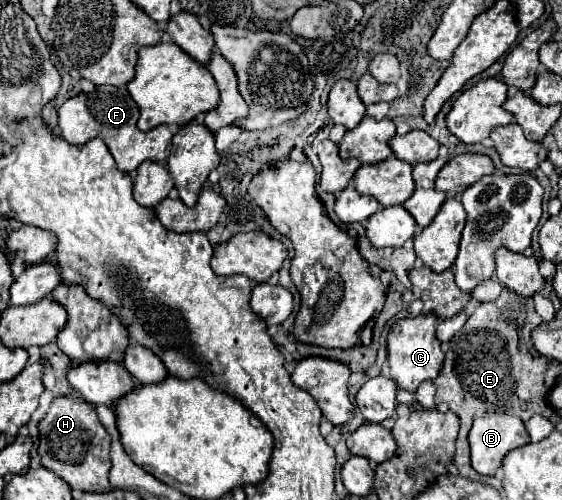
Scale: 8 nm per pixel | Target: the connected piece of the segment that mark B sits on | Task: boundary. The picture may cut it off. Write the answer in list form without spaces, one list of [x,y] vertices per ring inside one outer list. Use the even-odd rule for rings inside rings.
[[[485,413],[473,419],[469,431],[471,467],[481,475],[495,475],[501,467],[501,459],[517,447],[529,443],[525,425],[515,415]]]

